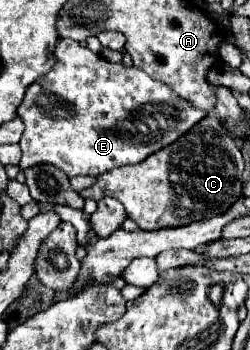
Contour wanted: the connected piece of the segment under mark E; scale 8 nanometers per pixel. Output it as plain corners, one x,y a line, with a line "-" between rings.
61,38
55,48
55,66
27,88
25,98
17,108
17,116
25,124
19,142
23,152
19,166
21,170
25,170
29,166
45,162
61,168
67,176
99,176
117,166
137,164
153,152
173,144
205,114
207,112
189,106
165,84
155,82
139,68
125,68
123,64
113,64
103,56
91,52
87,46
69,38

